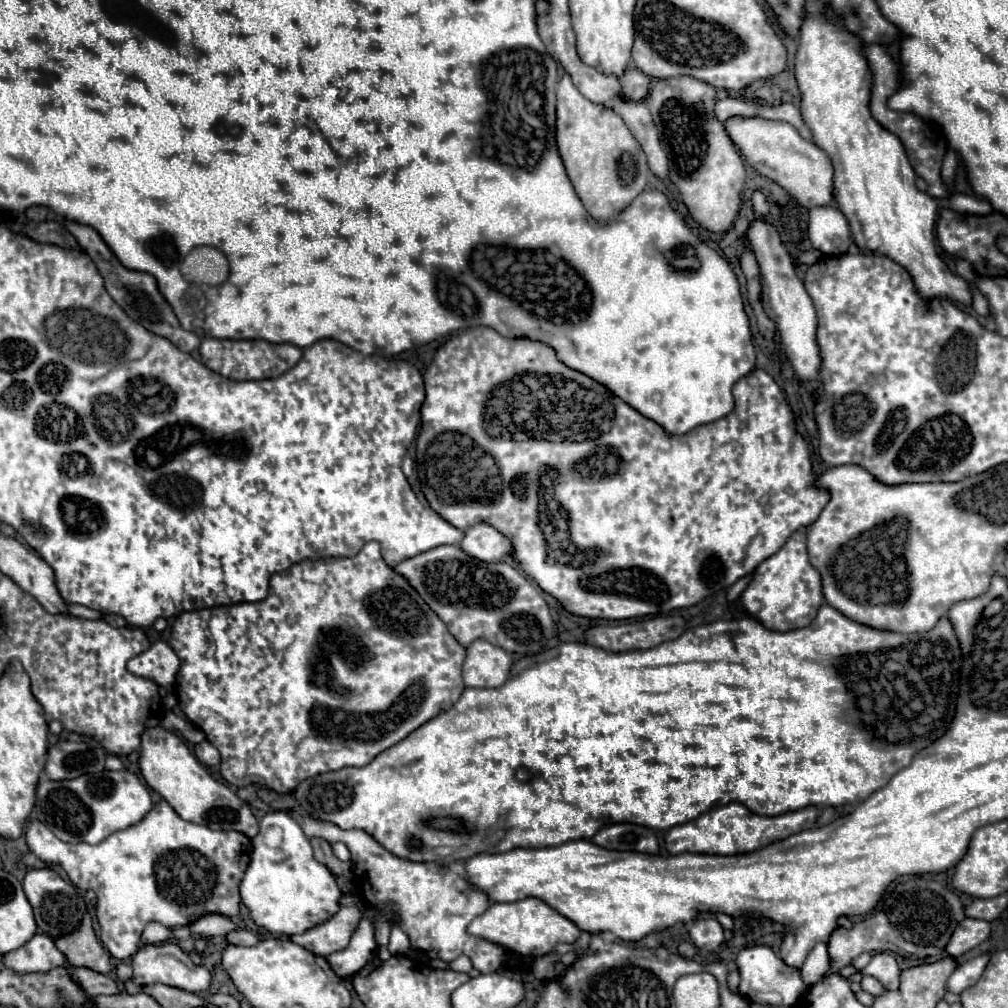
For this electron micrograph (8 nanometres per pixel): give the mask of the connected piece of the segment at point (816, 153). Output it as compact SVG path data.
M733 115L727 121L723 121L723 127L729 133L731 141L735 143L735 147L745 157L745 161L761 175L779 183L803 207L811 209L815 205L833 205L831 161L827 153L823 153L815 143L805 141L793 125L781 121L769 121L763 117Z

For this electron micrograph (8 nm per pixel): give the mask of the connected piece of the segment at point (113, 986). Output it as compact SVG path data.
M73 969L71 975L75 977L75 981L79 981L83 985L83 989L87 989L87 993L95 995L117 995L119 987L117 981L111 979L109 975L103 973L95 973L91 969Z

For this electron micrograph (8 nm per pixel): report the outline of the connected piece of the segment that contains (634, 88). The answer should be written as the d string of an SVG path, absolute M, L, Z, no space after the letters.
M629 65L629 69L625 71L625 75L621 77L621 83L623 83L623 93L629 97L629 99L645 99L647 97L647 91L649 91L649 77L645 73L641 73L639 69L635 69L633 65Z

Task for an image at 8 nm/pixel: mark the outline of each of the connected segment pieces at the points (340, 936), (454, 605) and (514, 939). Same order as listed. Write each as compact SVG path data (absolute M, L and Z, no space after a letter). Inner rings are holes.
M345 895L341 899L341 909L331 921L325 921L323 925L317 925L315 929L309 929L301 935L291 935L289 941L305 947L307 951L329 957L335 951L343 951L349 945L351 933L355 931L355 925L359 923L359 907L355 897Z
M441 545L401 561L395 567L395 571L403 573L403 577L407 577L411 585L415 585L417 593L427 601L427 605L431 605L431 609L449 627L451 635L465 647L475 639L487 639L509 653L533 655L533 653L539 653L553 635L555 623L553 623L549 605L541 595L541 589L533 585L523 573L519 573L509 563L483 563L475 557L469 557L457 545Z
M527 897L513 903L491 903L491 907L483 915L475 917L475 921L469 923L467 933L493 941L525 957L543 957L551 953L557 943L575 943L581 935L581 929L541 899Z

